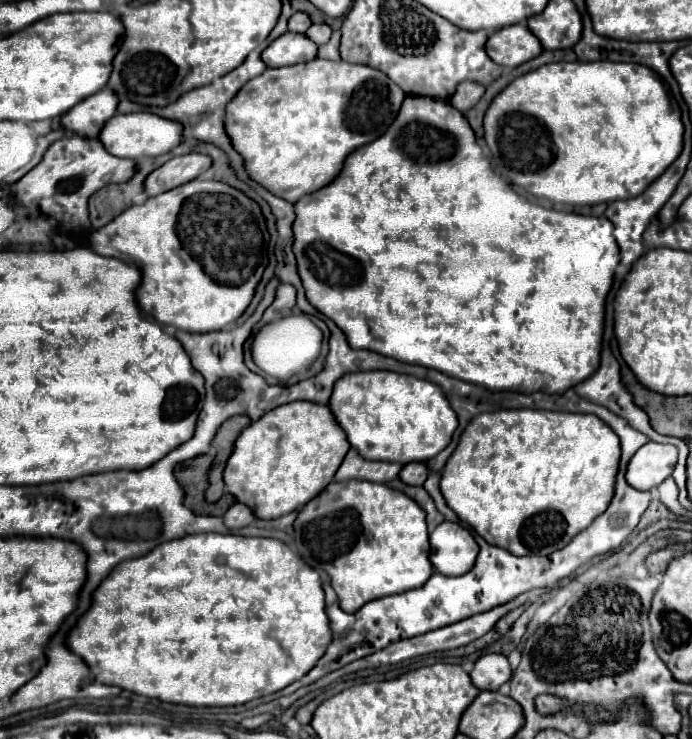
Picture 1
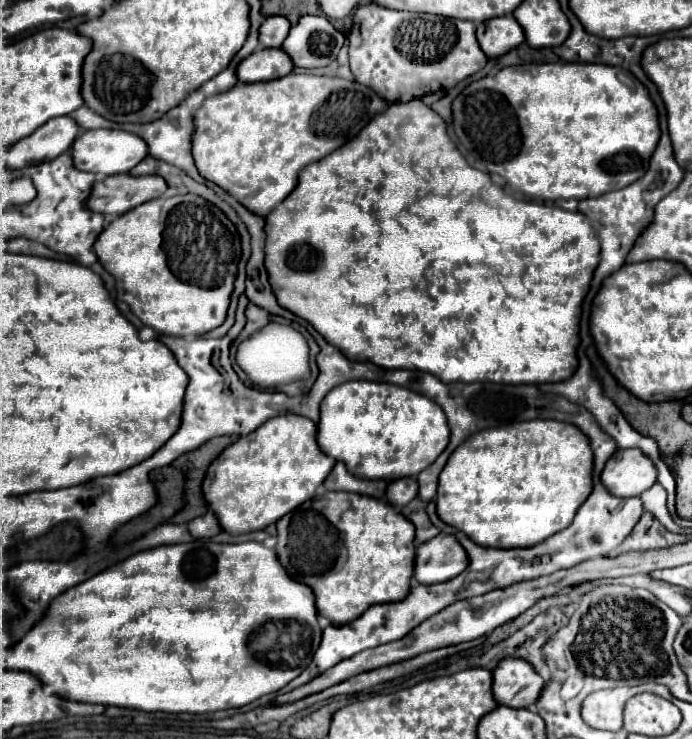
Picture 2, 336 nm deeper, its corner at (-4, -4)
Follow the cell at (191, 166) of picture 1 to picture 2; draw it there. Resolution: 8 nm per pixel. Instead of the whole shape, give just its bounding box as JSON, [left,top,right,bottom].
[86,175,166,215]

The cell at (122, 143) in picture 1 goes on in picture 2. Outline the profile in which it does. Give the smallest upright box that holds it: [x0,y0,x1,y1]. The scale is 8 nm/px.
[72,129,148,175]

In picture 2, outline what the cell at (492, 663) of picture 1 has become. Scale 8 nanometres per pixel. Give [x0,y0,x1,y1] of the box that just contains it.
[492,659,544,707]

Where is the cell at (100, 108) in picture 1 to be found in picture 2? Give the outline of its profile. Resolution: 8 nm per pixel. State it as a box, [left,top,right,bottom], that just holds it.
[6,117,78,169]

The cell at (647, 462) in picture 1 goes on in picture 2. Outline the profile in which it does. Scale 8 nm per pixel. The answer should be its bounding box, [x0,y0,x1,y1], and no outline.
[600,449,656,497]

